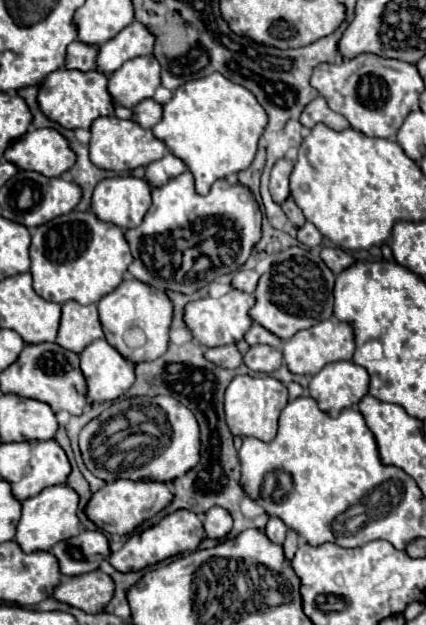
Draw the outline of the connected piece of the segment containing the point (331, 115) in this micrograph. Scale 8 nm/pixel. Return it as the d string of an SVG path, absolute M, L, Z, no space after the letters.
M317 97L317 99L313 99L305 109L303 109L303 113L301 113L301 123L305 125L305 127L315 127L317 123L325 123L327 127L331 127L331 129L335 129L335 131L343 131L343 129L347 129L349 127L349 121L341 115L341 113L335 113L329 105L327 105L327 101L323 99L323 97Z

